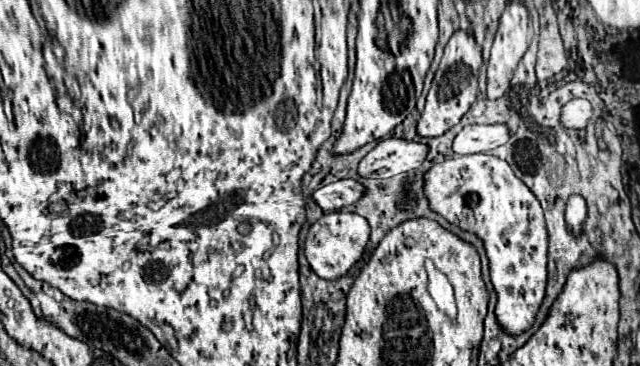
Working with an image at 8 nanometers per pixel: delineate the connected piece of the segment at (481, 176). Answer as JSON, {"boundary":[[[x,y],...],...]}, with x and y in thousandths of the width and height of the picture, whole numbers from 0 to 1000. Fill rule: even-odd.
{"boundary":[[[733,421],[711,426],[689,448],[680,448],[664,475],[664,530],[670,541],[673,574],[689,585],[702,612],[717,617],[727,634],[739,634],[761,683],[767,770],[777,798],[773,863],[780,891],[798,913],[811,918],[833,891],[836,858],[852,814],[855,792],[855,623],[848,596],[848,568],[836,530],[805,481],[798,454],[767,421]]]}

